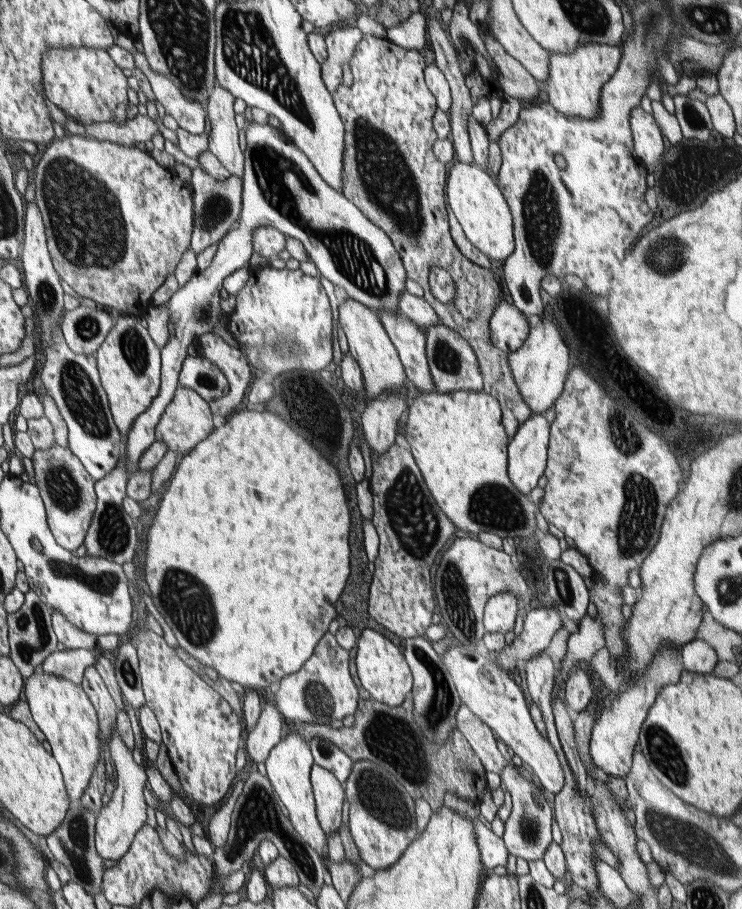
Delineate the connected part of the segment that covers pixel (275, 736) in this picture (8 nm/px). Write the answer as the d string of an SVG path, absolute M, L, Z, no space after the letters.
M267 700L261 706L261 714L255 728L247 732L243 754L247 754L253 764L263 764L269 750L277 742L281 742L281 738L283 738L283 716L275 708L275 704Z

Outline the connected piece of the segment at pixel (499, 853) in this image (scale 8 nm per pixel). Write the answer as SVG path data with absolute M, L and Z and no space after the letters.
M475 820L473 826L475 826L475 836L477 836L477 848L481 852L481 862L483 862L483 868L487 870L487 874L495 866L505 866L509 852L507 852L507 846L505 846L503 838L495 836L479 820Z

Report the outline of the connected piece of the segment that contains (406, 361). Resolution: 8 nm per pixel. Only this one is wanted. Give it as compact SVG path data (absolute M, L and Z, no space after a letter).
M381 312L377 316L381 318L381 324L385 326L393 346L397 348L399 360L405 368L405 376L409 376L409 382L413 382L415 390L419 392L433 392L435 380L429 370L429 360L425 352L427 342L423 330L401 314Z

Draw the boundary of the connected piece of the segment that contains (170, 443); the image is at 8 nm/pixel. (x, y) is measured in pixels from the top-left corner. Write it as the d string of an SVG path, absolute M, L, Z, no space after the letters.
M177 384L171 402L159 416L159 422L155 426L155 438L165 442L167 448L171 448L177 456L189 454L201 440L205 440L211 434L211 414L207 408L205 398L201 398L193 388L187 388L185 384Z

